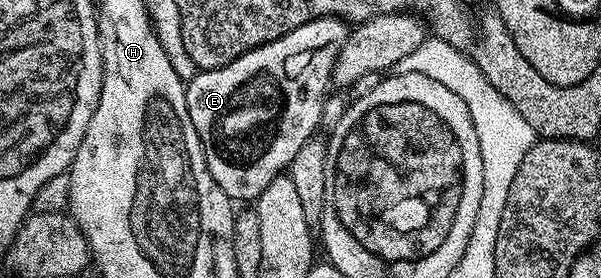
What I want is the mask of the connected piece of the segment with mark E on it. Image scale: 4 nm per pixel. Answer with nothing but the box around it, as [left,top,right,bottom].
[186,17,347,202]

